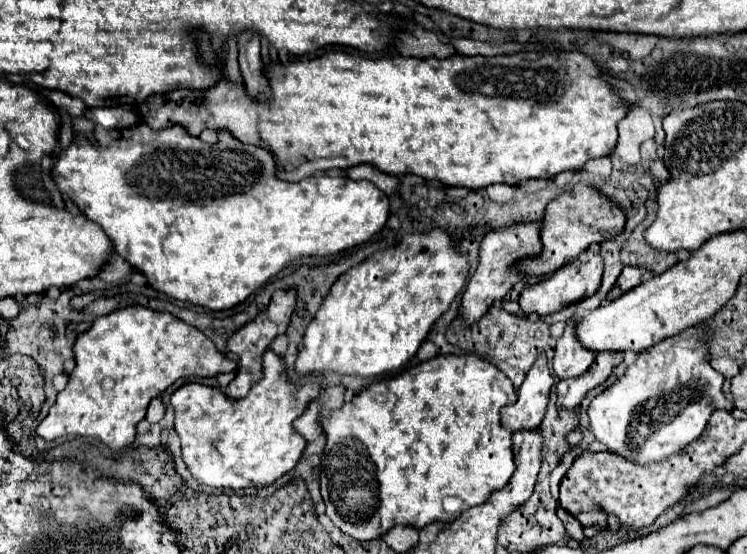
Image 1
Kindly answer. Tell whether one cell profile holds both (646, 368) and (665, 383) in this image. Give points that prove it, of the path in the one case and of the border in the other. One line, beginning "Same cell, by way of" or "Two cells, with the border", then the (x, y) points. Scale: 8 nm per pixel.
Same cell, by way of (657, 372)

